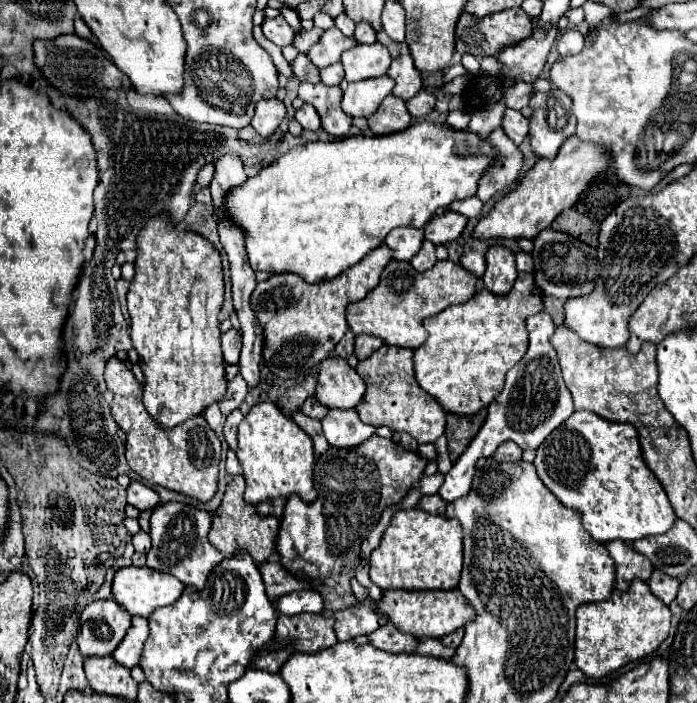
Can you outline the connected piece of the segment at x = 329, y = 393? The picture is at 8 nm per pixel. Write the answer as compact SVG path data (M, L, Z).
M332 356L322 360L314 394L322 406L350 410L362 400L364 390L366 384L344 358Z

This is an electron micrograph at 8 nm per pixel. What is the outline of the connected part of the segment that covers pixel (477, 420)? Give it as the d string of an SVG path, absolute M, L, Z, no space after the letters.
M480 410L474 416L464 416L464 418L454 418L452 414L448 416L444 436L448 438L448 456L452 464L468 448L470 440L478 434L480 426L484 424L484 418L486 418L486 410Z

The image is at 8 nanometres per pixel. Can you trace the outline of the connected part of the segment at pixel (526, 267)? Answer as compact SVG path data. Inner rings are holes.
M523 251L516 253L516 268L518 272L532 273L534 271L532 255Z

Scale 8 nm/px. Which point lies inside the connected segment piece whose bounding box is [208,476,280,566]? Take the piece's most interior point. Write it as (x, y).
(236, 527)

